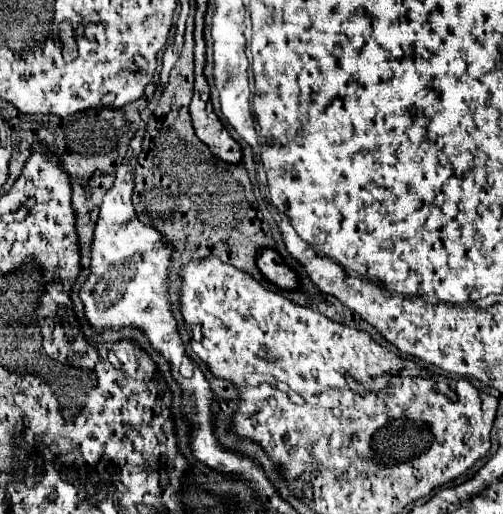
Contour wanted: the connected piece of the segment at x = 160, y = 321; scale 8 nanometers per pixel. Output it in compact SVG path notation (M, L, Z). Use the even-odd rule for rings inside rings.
M123 166L117 169L116 171L116 179L114 181L114 185L112 185L112 189L106 193L106 197L104 197L104 203L102 203L102 207L100 207L100 215L98 215L98 223L96 223L96 229L94 229L94 243L92 243L92 263L90 263L90 277L82 283L82 287L80 287L80 299L84 301L84 309L86 309L86 317L88 317L88 321L96 327L96 331L104 331L104 329L112 329L112 327L140 327L146 335L148 335L148 339L152 341L152 347L154 349L158 349L168 361L170 361L170 365L172 365L172 373L174 373L174 377L178 377L176 373L178 373L178 367L180 367L180 363L182 363L182 357L184 357L184 345L182 345L182 339L180 339L180 333L178 333L178 323L176 323L176 319L174 319L174 315L172 315L172 303L170 303L170 299L168 299L168 269L170 269L170 259L172 259L172 253L174 253L174 245L158 231L158 229L154 229L154 227L150 227L150 225L144 225L140 219L138 219L138 215L136 215L136 211L134 211L134 205L132 205L132 191L134 184L133 182L126 181L127 169Z

